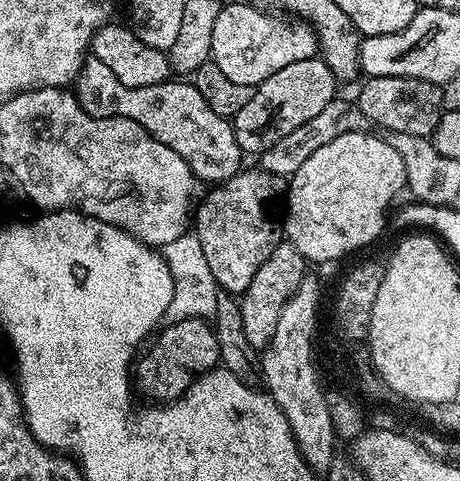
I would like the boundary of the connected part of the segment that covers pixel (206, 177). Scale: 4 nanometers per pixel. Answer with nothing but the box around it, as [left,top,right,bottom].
[75,57,243,184]

